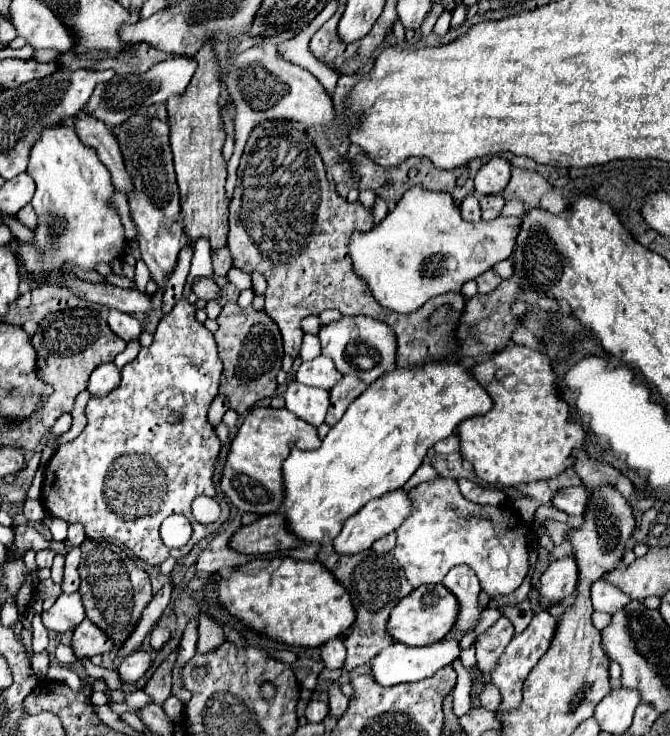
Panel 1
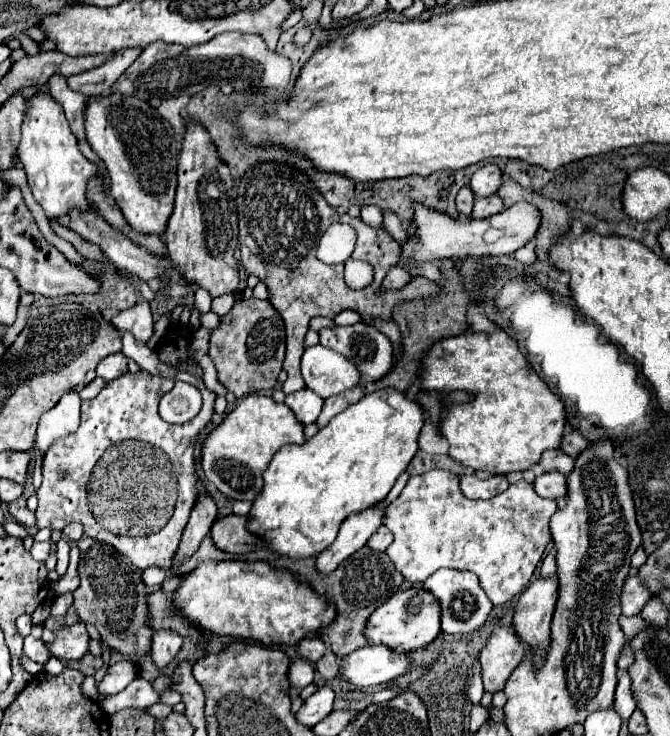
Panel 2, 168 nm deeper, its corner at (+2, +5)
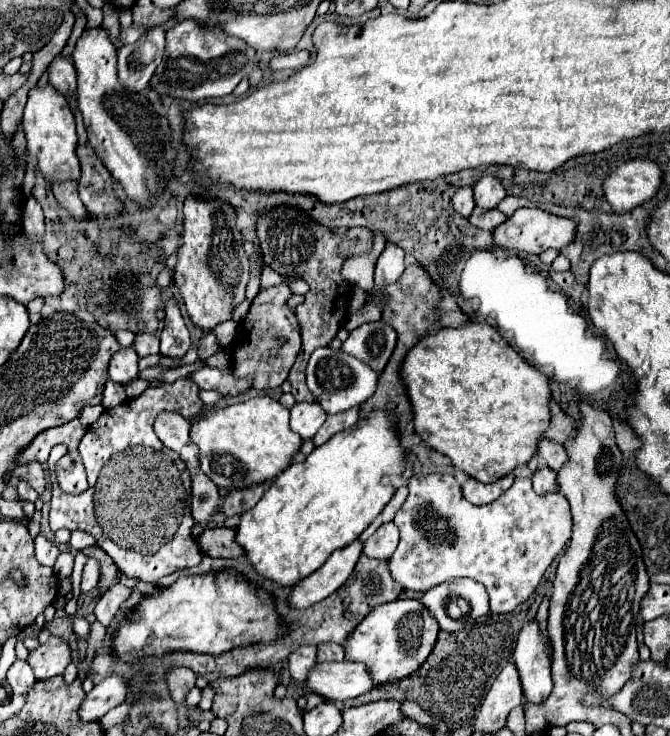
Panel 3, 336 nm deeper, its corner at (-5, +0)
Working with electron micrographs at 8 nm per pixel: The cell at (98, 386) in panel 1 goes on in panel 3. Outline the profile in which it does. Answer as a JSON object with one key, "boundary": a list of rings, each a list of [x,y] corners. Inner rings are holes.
{"boundary":[[[134,348],[118,350],[110,360],[110,368],[108,368],[110,380],[118,384],[126,384],[136,374],[138,374],[138,354],[134,352]]]}

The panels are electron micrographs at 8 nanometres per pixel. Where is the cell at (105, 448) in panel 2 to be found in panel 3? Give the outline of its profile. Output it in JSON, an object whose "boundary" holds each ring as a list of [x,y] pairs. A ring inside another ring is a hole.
{"boundary":[[[183,378],[173,383],[161,383],[158,388],[148,388],[138,398],[132,398],[112,410],[104,410],[102,416],[88,428],[78,446],[80,458],[88,474],[88,490],[80,494],[68,494],[60,490],[54,466],[68,450],[66,446],[54,446],[48,458],[48,470],[52,478],[50,530],[56,532],[60,528],[68,528],[68,530],[90,532],[98,540],[98,546],[114,560],[114,564],[122,574],[142,582],[156,582],[162,576],[174,574],[190,566],[198,566],[202,554],[192,536],[194,520],[190,512],[190,500],[192,500],[190,474],[184,462],[156,438],[152,424],[156,420],[156,414],[164,410],[180,412],[188,420],[200,416],[204,412],[204,402],[198,396],[199,391],[200,388],[194,382]]]}

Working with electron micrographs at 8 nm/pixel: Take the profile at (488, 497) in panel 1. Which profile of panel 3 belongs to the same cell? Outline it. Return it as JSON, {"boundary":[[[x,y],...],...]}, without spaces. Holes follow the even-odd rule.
{"boundary":[[[508,474],[506,478],[498,478],[496,482],[488,482],[488,484],[482,484],[478,480],[468,478],[462,484],[462,494],[472,504],[490,504],[500,494],[504,494],[512,486],[512,482],[514,482],[514,476],[512,474]]]}

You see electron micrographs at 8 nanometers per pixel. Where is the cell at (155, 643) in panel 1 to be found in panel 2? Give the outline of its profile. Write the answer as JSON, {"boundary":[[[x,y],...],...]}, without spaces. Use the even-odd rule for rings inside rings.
{"boundary":[[[159,629],[153,635],[153,643],[151,643],[151,657],[155,661],[157,667],[167,667],[173,657],[177,655],[177,651],[181,649],[181,635],[171,631],[171,629]]]}

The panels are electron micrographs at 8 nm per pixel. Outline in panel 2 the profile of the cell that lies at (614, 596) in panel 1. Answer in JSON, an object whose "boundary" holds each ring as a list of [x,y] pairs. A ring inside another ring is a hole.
{"boundary":[[[629,575],[621,589],[621,613],[623,615],[639,615],[645,603],[649,601],[651,593],[641,585],[639,577]]]}

